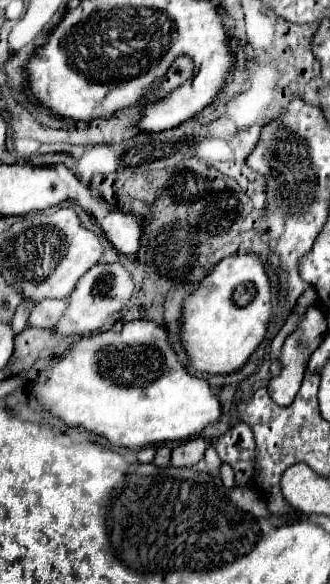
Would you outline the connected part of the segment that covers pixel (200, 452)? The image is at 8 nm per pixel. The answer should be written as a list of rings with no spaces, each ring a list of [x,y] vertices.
[[[192,439],[192,441],[186,441],[178,447],[174,447],[172,465],[174,467],[194,467],[204,457],[206,447],[208,447],[208,443],[204,439]]]

